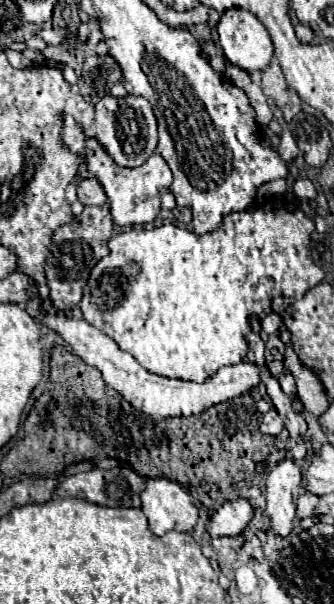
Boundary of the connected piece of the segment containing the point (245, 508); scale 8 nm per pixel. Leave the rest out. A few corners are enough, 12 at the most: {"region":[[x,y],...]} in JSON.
{"region":[[246,499],[212,513],[210,537],[234,537],[252,519]]}

